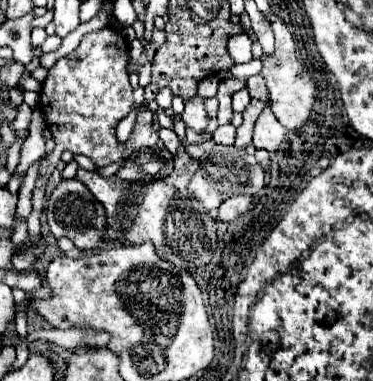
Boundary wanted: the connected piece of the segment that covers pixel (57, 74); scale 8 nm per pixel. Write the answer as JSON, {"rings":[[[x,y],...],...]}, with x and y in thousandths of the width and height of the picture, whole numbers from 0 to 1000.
{"rings":[[[279,71],[268,81],[225,92],[214,118],[188,144],[166,150],[134,176],[129,202],[107,239],[102,281],[123,312],[129,339],[150,360],[150,391],[139,402],[166,402],[166,396],[193,396],[198,407],[214,402],[257,423],[263,438],[279,438],[306,423],[343,417],[354,396],[375,386],[418,386],[424,349],[408,328],[413,302],[397,286],[391,291],[370,286],[349,370],[332,381],[311,370],[311,328],[359,286],[354,228],[338,192],[349,160],[343,139],[349,134],[338,97],[295,71]]]}

